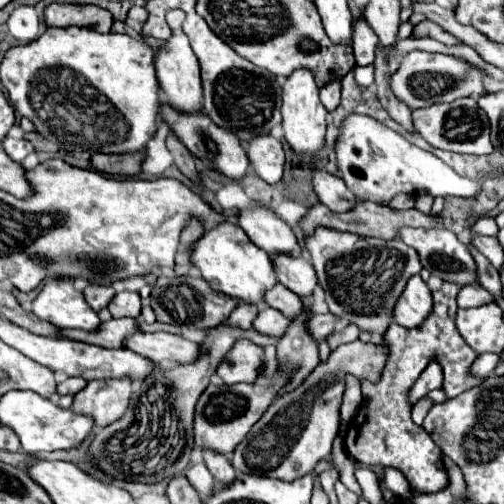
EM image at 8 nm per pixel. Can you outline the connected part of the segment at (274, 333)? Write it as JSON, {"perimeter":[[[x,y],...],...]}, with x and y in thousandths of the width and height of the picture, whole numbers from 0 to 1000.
{"perimeter":[[[524,609],[504,633],[504,653],[548,673],[556,673],[567,661],[571,645],[575,645],[575,633],[567,633],[556,617],[544,617],[540,609]]]}

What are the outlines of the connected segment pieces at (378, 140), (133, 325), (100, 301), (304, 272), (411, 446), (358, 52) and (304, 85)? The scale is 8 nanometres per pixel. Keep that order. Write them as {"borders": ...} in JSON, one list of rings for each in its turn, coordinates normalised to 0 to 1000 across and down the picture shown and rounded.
{"borders":[[[[694,224],[679,236],[671,252],[667,276],[667,319],[675,351],[683,355],[687,371],[714,395],[738,399],[754,407],[770,407],[782,391],[810,383],[810,387],[909,387],[909,391],[940,391],[952,379],[952,363],[921,355],[897,339],[877,315],[861,304],[841,300],[817,288],[782,256],[766,252],[762,244],[746,240],[742,232]]],[[[222,633],[214,641],[202,641],[190,657],[155,657],[155,653],[135,653],[123,657],[135,673],[183,681],[206,692],[242,692],[246,673],[274,661],[274,633]]],[[[175,565],[167,573],[167,589],[171,589],[171,601],[187,613],[187,617],[198,617],[206,613],[218,593],[230,585],[230,577],[222,569],[194,569],[194,565]]],[[[548,506],[540,510],[544,538],[552,546],[552,558],[583,577],[595,589],[619,585],[623,569],[631,565],[623,530],[603,510],[575,510],[575,506]]],[[[881,562],[869,577],[857,581],[861,589],[861,617],[857,625],[821,653],[806,653],[794,649],[786,641],[778,641],[770,649],[770,657],[758,669],[758,688],[766,692],[766,720],[762,732],[754,740],[754,752],[746,760],[734,756],[718,756],[718,784],[726,784],[722,804],[714,808],[714,815],[706,819],[706,827],[694,835],[687,867],[683,867],[683,883],[687,895],[694,899],[694,907],[702,915],[714,915],[722,923],[754,923],[754,927],[782,927],[790,935],[798,935],[798,942],[810,950],[817,978],[861,978],[861,974],[877,974],[877,966],[885,966],[885,931],[877,927],[877,895],[873,887],[857,875],[857,869],[837,845],[827,845],[815,829],[817,804],[813,804],[813,768],[825,760],[825,752],[833,748],[833,740],[845,732],[849,716],[857,708],[869,712],[869,720],[881,732],[881,776],[889,788],[905,788],[917,776],[925,776],[929,768],[948,764],[952,756],[940,752],[937,744],[929,744],[929,732],[940,716],[940,696],[929,688],[929,681],[917,673],[917,665],[905,653],[905,585],[913,577],[913,565],[905,562]]],[[[698,38],[698,58],[706,62],[698,69],[706,129],[734,129],[742,121],[750,73],[742,69],[742,62],[730,54],[730,46],[722,38]]],[[[607,137],[583,141],[563,173],[560,173],[560,256],[563,256],[563,276],[579,292],[583,304],[591,308],[623,308],[643,292],[643,272],[647,272],[647,216],[631,196],[631,169],[623,165],[623,153]]]]}

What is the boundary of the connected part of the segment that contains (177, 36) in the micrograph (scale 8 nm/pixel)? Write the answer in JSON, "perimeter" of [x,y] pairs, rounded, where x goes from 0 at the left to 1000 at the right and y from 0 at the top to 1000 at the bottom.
{"perimeter":[[[343,18],[331,24],[329,40],[341,58],[337,81],[313,81],[313,77],[290,77],[294,89],[310,93],[310,153],[321,177],[321,196],[341,208],[345,216],[357,216],[357,224],[393,228],[401,224],[401,157],[397,157],[397,125],[373,85],[373,73],[361,65],[361,46],[369,28],[357,18]]]}

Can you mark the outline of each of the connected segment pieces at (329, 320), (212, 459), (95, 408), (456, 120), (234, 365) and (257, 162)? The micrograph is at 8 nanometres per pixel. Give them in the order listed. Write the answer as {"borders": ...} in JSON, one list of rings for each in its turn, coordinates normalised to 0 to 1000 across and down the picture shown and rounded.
{"borders":[[[[647,621],[647,625],[615,625],[615,633],[607,641],[607,657],[615,661],[619,673],[639,677],[639,673],[647,673],[659,661],[663,633],[667,629],[655,625],[655,621]]],[[[405,891],[405,919],[409,919],[409,927],[421,938],[421,946],[425,946],[429,958],[437,958],[437,962],[464,958],[468,935],[464,935],[464,927],[460,927],[460,919],[452,915],[448,903],[433,903],[425,895]]],[[[238,752],[238,756],[179,756],[159,780],[147,784],[143,815],[159,819],[159,823],[179,823],[187,831],[187,855],[194,855],[194,851],[242,831],[242,823],[254,812],[258,784],[262,784],[262,768],[258,768],[254,752]]],[[[937,192],[905,196],[897,204],[853,208],[841,216],[821,216],[817,240],[821,240],[825,260],[857,292],[901,300],[901,304],[933,304],[933,308],[968,308],[980,300],[972,284],[972,248],[968,248],[964,224],[948,212],[948,204]]],[[[476,673],[440,712],[429,740],[444,752],[448,764],[500,760],[520,740],[520,724],[524,724],[524,692],[488,673]]],[[[520,268],[492,284],[492,315],[504,339],[536,367],[552,367],[563,347],[563,296],[540,268]]]]}

